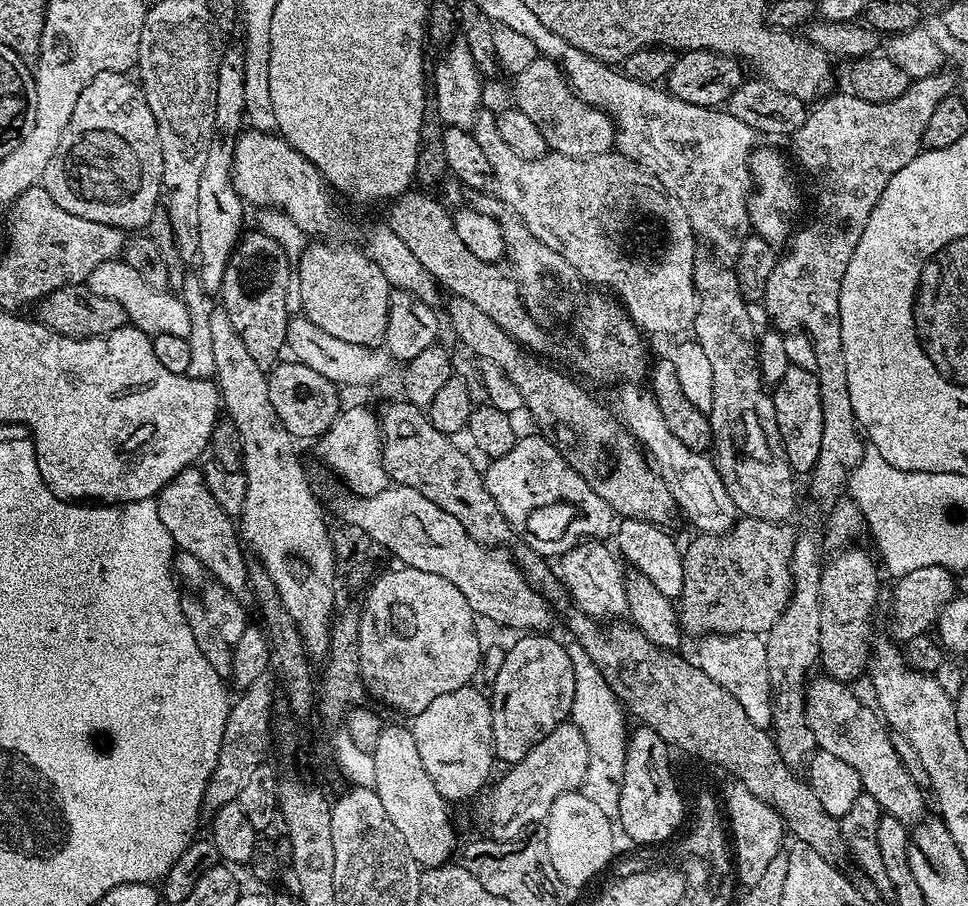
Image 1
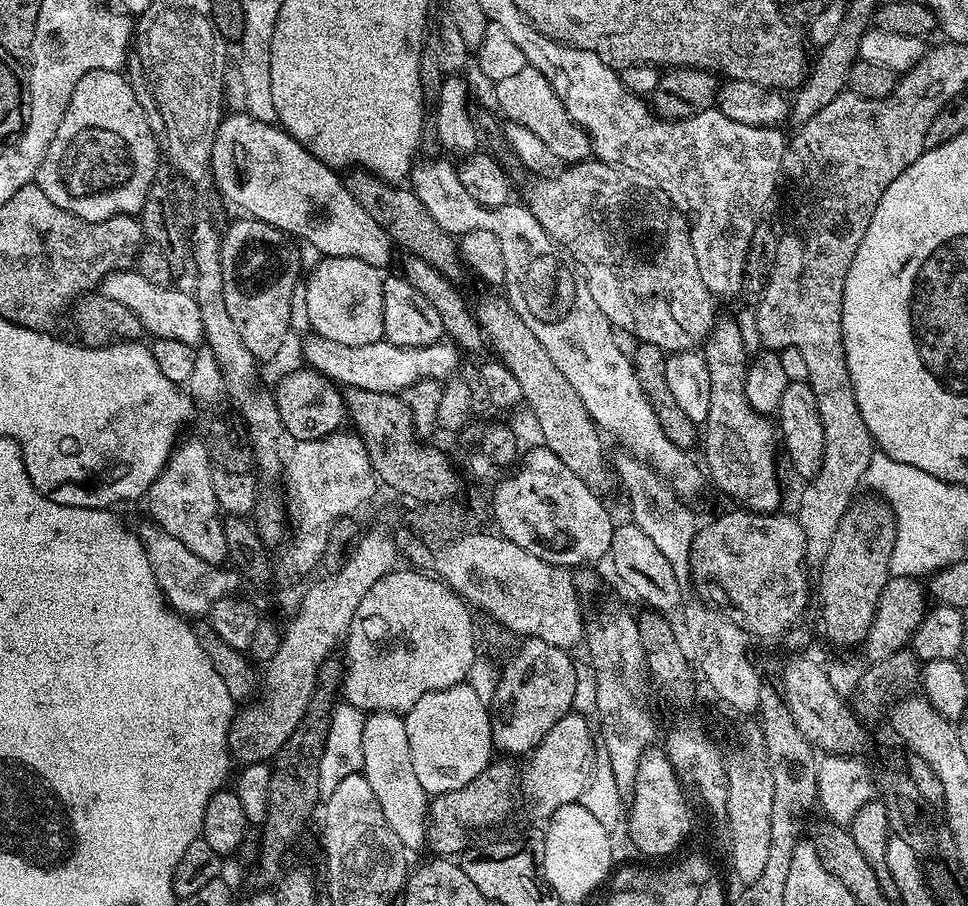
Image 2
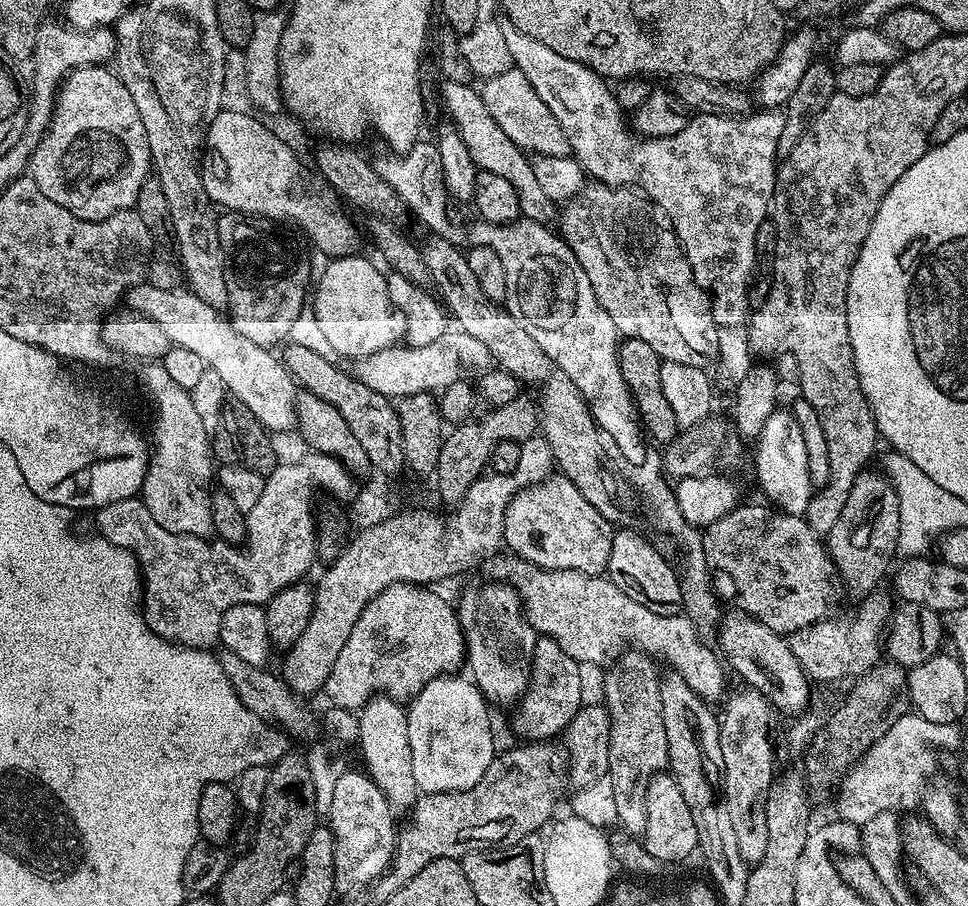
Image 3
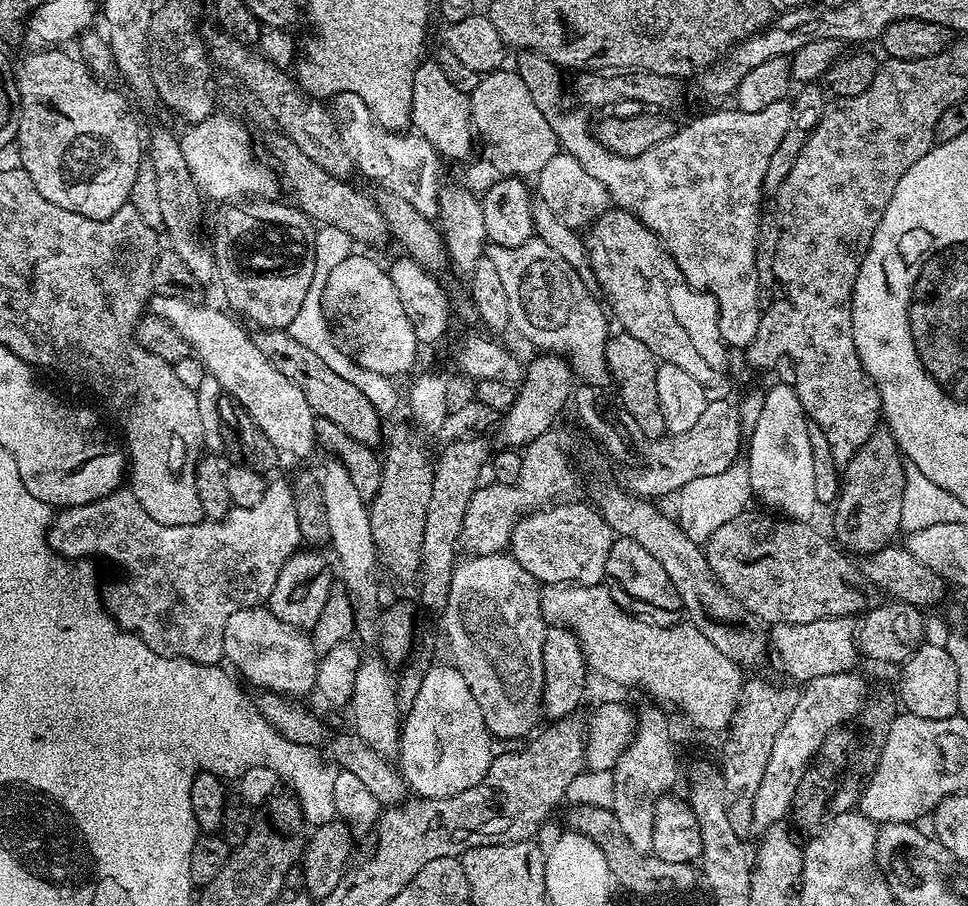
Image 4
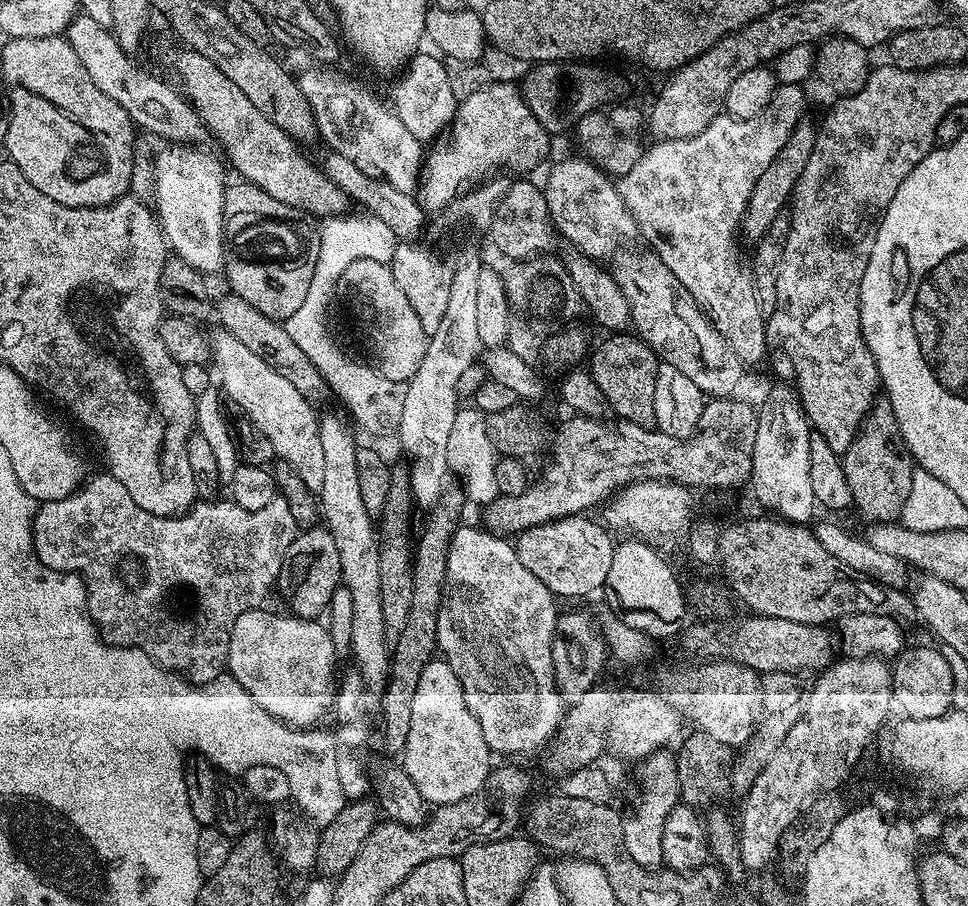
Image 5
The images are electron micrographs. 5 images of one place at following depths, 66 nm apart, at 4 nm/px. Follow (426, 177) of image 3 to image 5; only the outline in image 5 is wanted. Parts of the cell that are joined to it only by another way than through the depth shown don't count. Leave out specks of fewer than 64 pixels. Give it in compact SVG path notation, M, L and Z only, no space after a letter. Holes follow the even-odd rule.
M312 68L298 76L298 83L316 119L319 139L324 139L333 153L344 155L363 173L380 177L400 191L417 191L426 159L425 145L385 105L383 108L366 89L334 72Z

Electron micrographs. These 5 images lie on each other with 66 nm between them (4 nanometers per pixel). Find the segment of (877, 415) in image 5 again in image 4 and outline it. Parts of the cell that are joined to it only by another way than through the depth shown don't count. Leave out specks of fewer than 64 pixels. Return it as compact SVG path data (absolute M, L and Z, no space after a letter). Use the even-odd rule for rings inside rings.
M884 426L877 427L862 450L854 454L852 461L843 469L840 497L836 499L836 513L832 516L832 528L836 531L834 540L841 549L849 553L871 554L889 547L895 541L892 539L901 535L905 463L898 442Z

